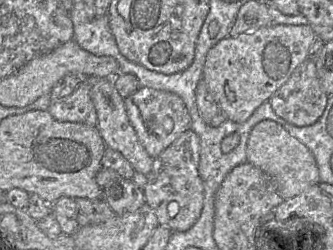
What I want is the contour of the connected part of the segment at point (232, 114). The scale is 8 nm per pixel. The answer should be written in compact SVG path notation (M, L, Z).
M310 24L274 25L262 27L237 37L226 37L214 45L208 52L203 68L202 79L209 94L226 115L227 120L243 123L264 102L270 100L274 93L285 84L294 70L308 56L309 48L317 38Z

